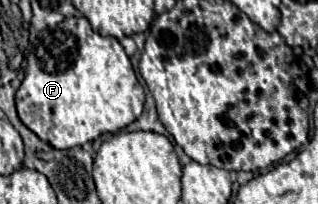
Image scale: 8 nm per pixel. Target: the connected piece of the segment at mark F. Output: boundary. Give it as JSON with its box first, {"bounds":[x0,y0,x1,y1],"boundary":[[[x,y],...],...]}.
{"bounds":[16,17,144,149],"boundary":[[[66,17],[54,29],[42,29],[30,43],[26,55],[26,75],[16,91],[16,109],[22,123],[52,147],[70,149],[90,143],[104,133],[118,133],[140,117],[142,105],[144,89],[136,79],[124,47],[118,43],[118,39],[92,31],[86,17]]]}

